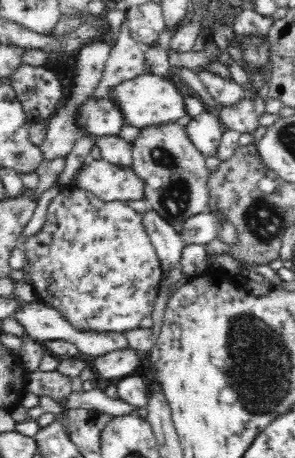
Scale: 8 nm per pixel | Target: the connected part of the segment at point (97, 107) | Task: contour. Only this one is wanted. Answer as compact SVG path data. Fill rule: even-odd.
M89 96L75 114L75 125L78 130L83 129L86 136L95 137L95 140L119 135L123 124L125 121L120 116L119 109L111 104L109 98Z

